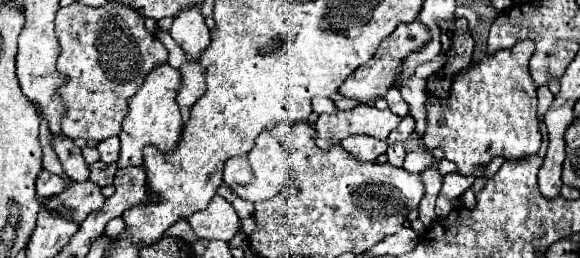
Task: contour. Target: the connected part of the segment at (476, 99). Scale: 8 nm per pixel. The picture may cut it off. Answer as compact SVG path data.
M523 41L507 51L499 51L493 57L485 55L479 63L473 63L467 71L463 71L463 75L455 75L455 83L451 83L449 99L445 101L439 99L439 103L431 103L431 99L427 99L425 105L427 105L429 127L423 137L425 149L427 151L443 149L445 159L455 163L457 173L465 177L489 165L495 157L527 159L531 155L537 155L543 137L541 137L539 121L537 121L537 91L527 71L527 63L533 51L535 51L535 45L531 41Z

